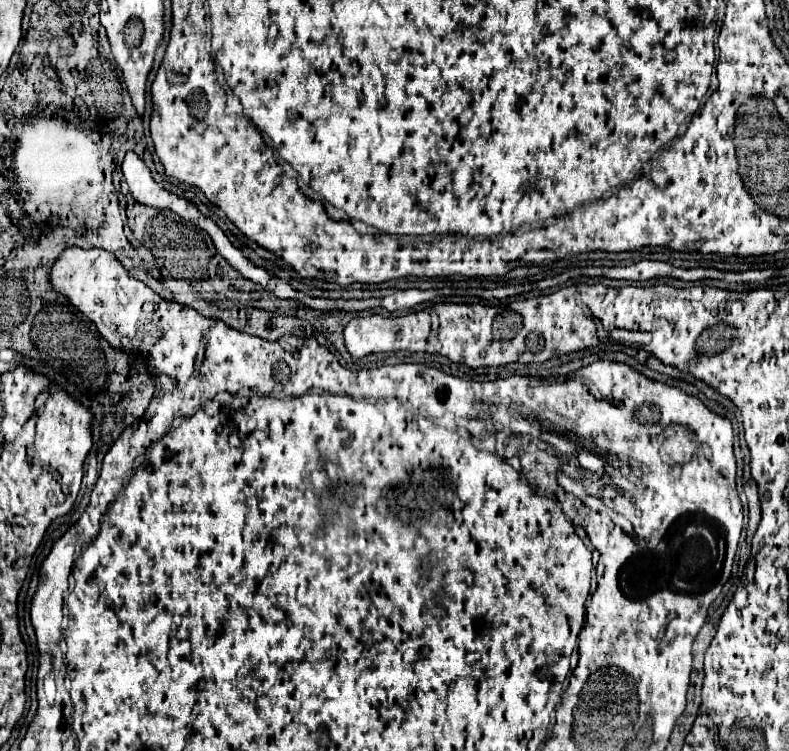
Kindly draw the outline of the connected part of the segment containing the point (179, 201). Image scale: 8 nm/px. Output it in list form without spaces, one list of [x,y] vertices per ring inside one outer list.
[[[129,151],[123,159],[123,175],[129,183],[129,189],[131,189],[131,195],[143,203],[143,205],[149,205],[149,207],[157,207],[157,209],[169,209],[177,215],[183,215],[183,209],[189,205],[187,199],[183,197],[177,197],[165,189],[161,189],[153,177],[151,177],[151,171],[147,169],[147,165],[139,159],[137,153]]]

